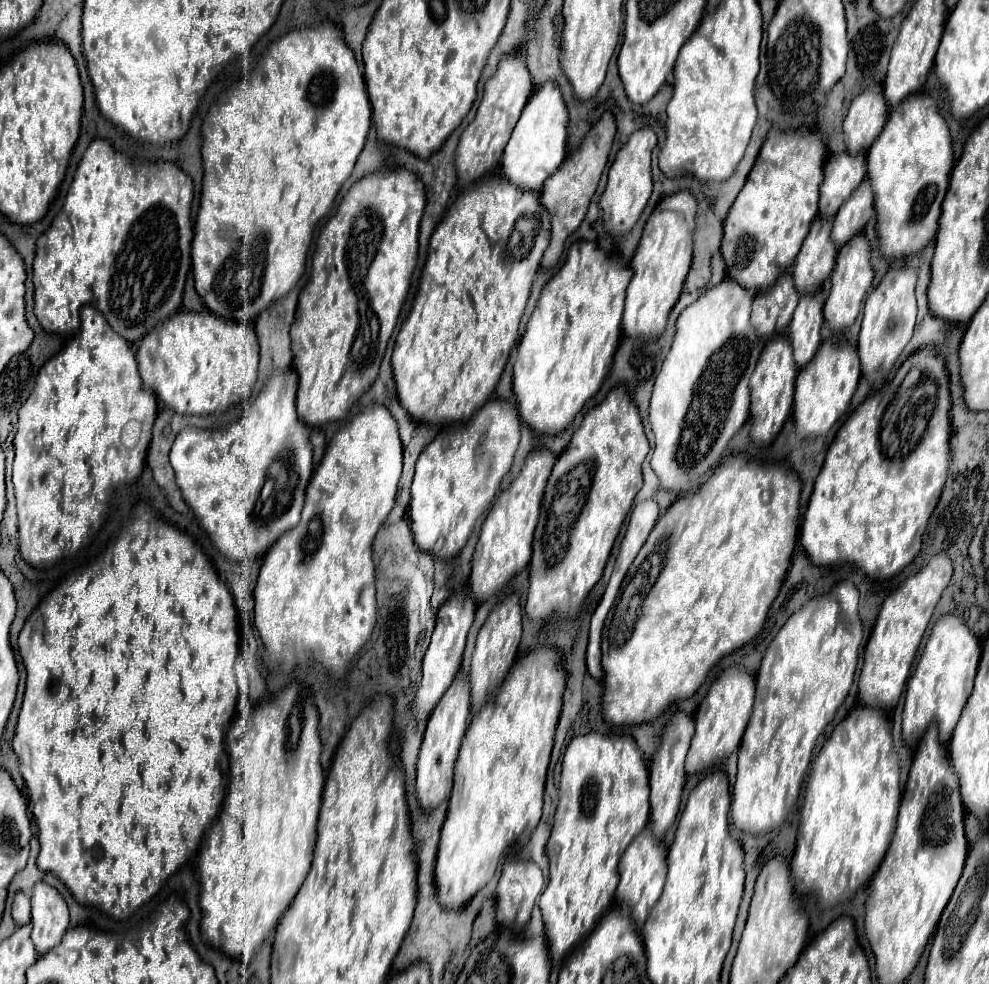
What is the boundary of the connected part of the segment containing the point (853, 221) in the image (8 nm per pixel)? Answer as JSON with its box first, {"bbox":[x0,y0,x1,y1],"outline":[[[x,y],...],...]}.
{"bbox":[832,179,874,247],"outline":[[[864,179],[862,185],[852,193],[852,197],[846,201],[846,205],[840,207],[840,211],[834,217],[832,227],[832,241],[842,247],[854,233],[860,233],[866,225],[866,221],[874,215],[874,197],[870,181]]]}

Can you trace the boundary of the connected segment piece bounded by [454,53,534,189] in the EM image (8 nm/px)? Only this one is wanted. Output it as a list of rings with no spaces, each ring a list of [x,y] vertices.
[[[522,53],[506,55],[498,65],[496,75],[492,79],[488,79],[484,85],[484,97],[482,97],[482,103],[478,107],[474,121],[460,135],[458,149],[456,149],[456,163],[454,163],[458,187],[462,187],[462,189],[470,187],[484,173],[494,171],[498,167],[498,163],[502,159],[502,151],[512,135],[516,121],[520,119],[520,113],[522,113],[532,89],[534,89],[534,85],[532,85],[532,77],[526,69],[526,57]]]

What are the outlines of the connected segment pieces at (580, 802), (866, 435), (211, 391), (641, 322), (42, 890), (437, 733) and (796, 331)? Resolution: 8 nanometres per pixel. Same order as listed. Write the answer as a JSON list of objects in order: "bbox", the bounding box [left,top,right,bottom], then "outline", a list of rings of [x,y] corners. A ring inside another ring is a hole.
[{"bbox":[540,733,648,967],"outline":[[[588,733],[578,735],[570,741],[562,761],[560,803],[554,815],[552,835],[546,843],[546,857],[550,861],[550,883],[540,897],[540,911],[548,937],[548,951],[556,967],[564,961],[572,945],[590,935],[594,925],[600,921],[602,913],[610,909],[618,885],[620,855],[648,823],[648,793],[648,769],[640,749],[636,747],[636,741],[630,735],[624,735],[622,741],[618,741],[602,733]]]},{"bbox":[800,347,950,579],"outline":[[[926,347],[926,349],[920,349],[916,351],[912,357],[908,357],[902,367],[896,371],[894,379],[890,383],[886,383],[876,395],[870,395],[866,397],[866,401],[850,415],[850,419],[840,427],[834,443],[830,445],[828,453],[826,453],[826,461],[824,461],[824,467],[820,471],[820,475],[816,477],[816,483],[814,483],[814,491],[812,491],[812,497],[810,497],[810,503],[808,503],[808,509],[806,509],[806,515],[804,515],[804,523],[802,523],[802,533],[800,533],[800,543],[802,547],[806,549],[810,561],[814,565],[820,565],[820,567],[828,567],[828,565],[834,565],[834,563],[856,563],[870,579],[890,579],[892,575],[896,575],[898,571],[902,571],[920,551],[922,547],[922,535],[928,527],[928,519],[932,515],[932,511],[936,509],[936,503],[938,503],[938,497],[942,493],[942,487],[944,487],[944,481],[946,481],[946,475],[948,475],[948,465],[950,465],[950,391],[948,391],[948,373],[946,373],[946,367],[944,367],[944,361],[936,355],[936,351],[932,347]],[[910,369],[920,369],[922,375],[918,379],[916,385],[908,387],[906,391],[902,391],[902,385],[904,385],[904,379],[906,379],[906,373]]]},{"bbox":[138,311,258,415],"outline":[[[178,311],[150,331],[138,349],[138,367],[144,389],[154,391],[166,407],[182,415],[212,415],[222,413],[250,397],[258,379],[258,339],[252,329],[242,323],[224,321],[212,313]]]},{"bbox":[622,191,696,339],"outline":[[[690,191],[674,193],[658,203],[650,219],[646,221],[644,235],[638,243],[636,255],[632,257],[634,277],[626,293],[626,309],[622,317],[622,329],[632,339],[658,339],[664,329],[668,315],[678,301],[690,263],[692,263],[692,233],[696,217],[696,199]]]},{"bbox":[32,883,70,955],"outline":[[[38,883],[32,893],[32,941],[40,955],[58,945],[70,925],[68,907],[62,895],[48,883]]]},{"bbox":[416,695,470,809],"outline":[[[444,695],[428,719],[424,741],[420,747],[420,757],[416,763],[416,799],[422,809],[434,809],[452,791],[452,775],[458,759],[458,749],[462,737],[468,729],[470,717],[470,695]]]},{"bbox":[788,293,824,369],"outline":[[[820,293],[804,295],[788,325],[788,335],[798,369],[806,367],[814,359],[814,353],[818,351],[818,345],[822,341],[820,337],[820,329],[824,323],[822,307],[824,307],[824,297]]]}]

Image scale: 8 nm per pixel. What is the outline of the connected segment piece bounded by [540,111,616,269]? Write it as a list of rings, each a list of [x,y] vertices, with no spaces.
[[[606,111],[602,115],[602,119],[590,129],[590,133],[582,141],[582,145],[566,157],[566,161],[560,165],[558,173],[554,173],[546,179],[540,201],[542,201],[542,205],[546,207],[546,211],[550,213],[550,219],[552,219],[552,239],[550,239],[550,245],[548,245],[548,249],[542,257],[542,267],[544,269],[556,267],[556,263],[560,261],[560,255],[564,251],[564,243],[566,243],[568,235],[574,233],[578,229],[578,225],[584,221],[590,199],[596,193],[602,171],[608,163],[608,153],[612,149],[614,133],[616,133],[614,115],[610,111]]]

